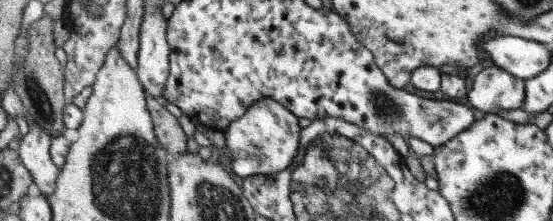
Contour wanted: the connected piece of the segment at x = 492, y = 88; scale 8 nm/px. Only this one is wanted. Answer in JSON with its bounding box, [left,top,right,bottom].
[467,65,526,114]

